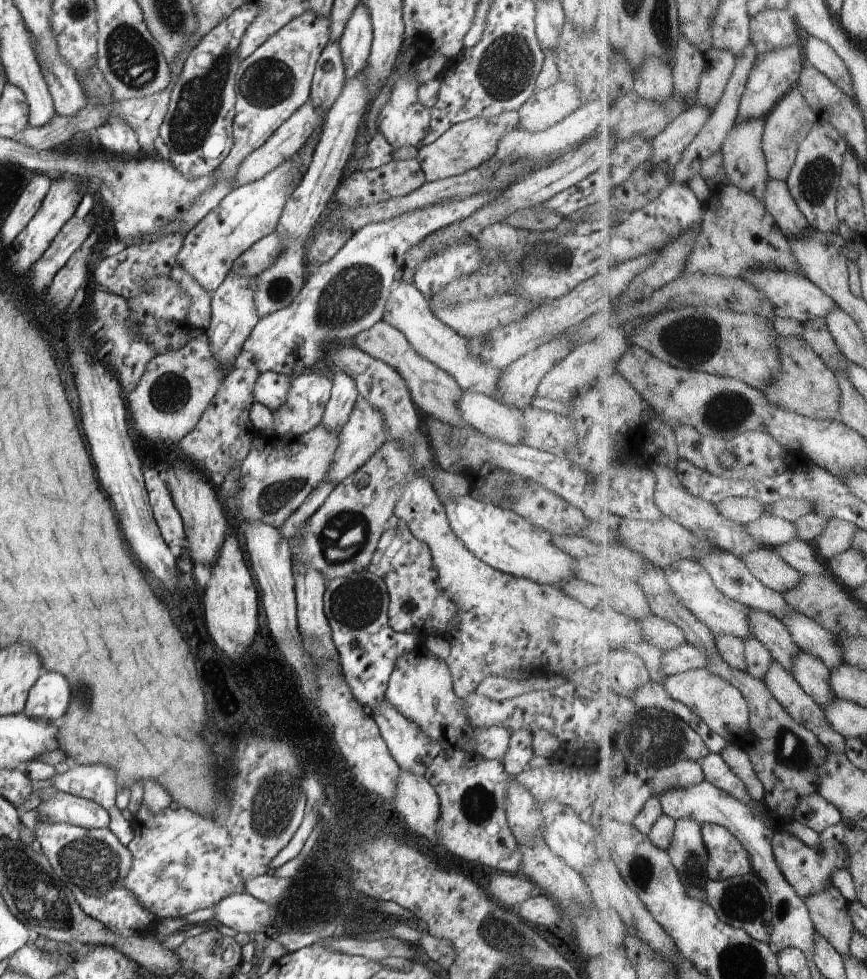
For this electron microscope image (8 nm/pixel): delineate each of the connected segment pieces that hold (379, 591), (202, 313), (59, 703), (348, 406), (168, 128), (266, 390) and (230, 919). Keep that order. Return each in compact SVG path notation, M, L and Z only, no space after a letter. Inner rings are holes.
M367 569L330 580L323 594L324 614L330 624L343 677L354 698L371 709L384 700L398 656L414 650L423 637L414 632L396 632L389 625L389 604L387 584Z
M178 263L173 266L170 276L190 296L190 310L188 310L188 316L186 316L189 324L196 330L207 329L211 321L213 294L204 290L202 285L192 278L192 274L186 272Z
M46 672L30 688L23 712L30 718L60 722L66 714L68 698L70 690L64 676L58 676L56 672Z
M333 370L330 375L333 385L321 424L326 426L326 430L339 433L348 422L352 408L359 398L359 392L356 382L342 370Z
M248 2L221 20L190 52L182 74L174 84L159 135L169 148L170 162L185 174L198 177L213 173L232 150L236 114L235 75L241 63L238 46L256 16L257 3Z
M280 372L260 373L254 386L255 402L266 405L266 408L270 408L272 412L278 412L278 408L287 401L293 379L293 376L286 376Z
M246 892L232 894L212 908L215 924L225 924L236 932L247 932L250 935L262 930L276 916L276 910L272 906Z

